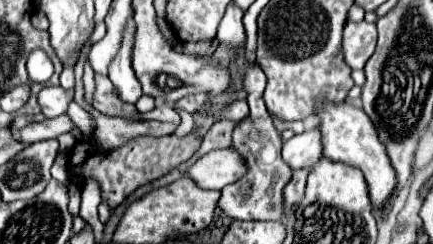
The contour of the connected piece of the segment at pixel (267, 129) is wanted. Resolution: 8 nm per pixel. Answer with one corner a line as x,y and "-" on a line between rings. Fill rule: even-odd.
245,63
245,89
247,89
247,103
251,107
249,117
245,123
249,127
241,127
241,123
233,131
233,149
237,149
245,161
249,171
243,179
233,185
227,185
221,191
219,209
231,217
241,221
281,221
283,217
283,189
287,181
291,181
291,167
281,157
281,135
273,127
271,117
267,115
267,107
263,103
263,89
265,89
265,75
259,67

